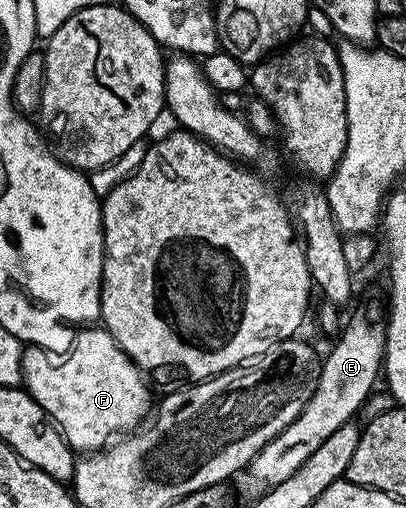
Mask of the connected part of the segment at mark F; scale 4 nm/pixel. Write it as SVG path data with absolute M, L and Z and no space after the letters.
M103 326L82 327L76 333L75 346L60 358L54 358L43 348L26 347L21 354L21 379L25 391L43 406L49 419L61 429L61 435L77 454L104 449L110 443L109 436L115 435L120 428L132 430L138 427L147 416L150 385L141 369L133 365L128 354Z

